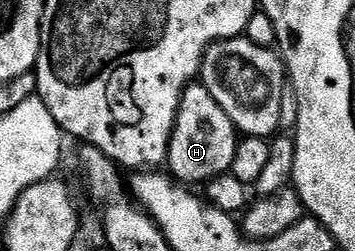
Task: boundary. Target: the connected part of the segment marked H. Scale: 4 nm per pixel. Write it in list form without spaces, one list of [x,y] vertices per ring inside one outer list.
[[[192,84],[183,94],[183,103],[179,106],[175,130],[171,133],[171,142],[167,148],[166,168],[170,176],[184,186],[206,186],[214,177],[222,177],[224,173],[231,172],[233,155],[237,155],[240,140],[239,130],[229,115],[221,111],[221,103],[209,95],[203,84]]]

